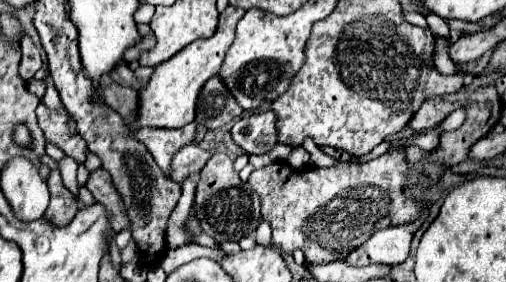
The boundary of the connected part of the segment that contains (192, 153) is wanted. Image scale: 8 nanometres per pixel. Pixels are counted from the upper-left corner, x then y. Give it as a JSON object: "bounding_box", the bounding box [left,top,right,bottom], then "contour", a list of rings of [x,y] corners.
{"bounding_box":[172,143,212,183],"contour":[[[196,143],[182,147],[174,159],[172,159],[172,181],[180,183],[184,177],[198,173],[212,155],[204,149],[200,149]]]}

